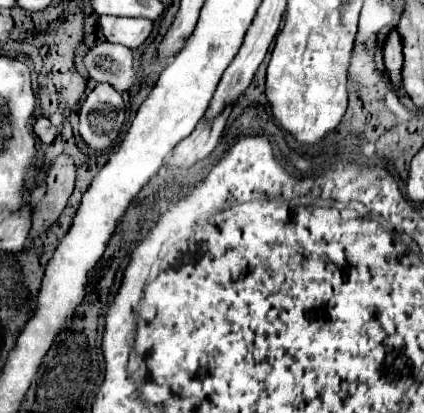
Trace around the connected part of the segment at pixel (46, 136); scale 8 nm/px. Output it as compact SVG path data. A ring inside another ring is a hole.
M39 116L39 118L37 118L33 130L35 130L35 134L39 136L39 140L41 140L43 144L53 144L55 138L59 136L59 128L53 126L45 116Z

